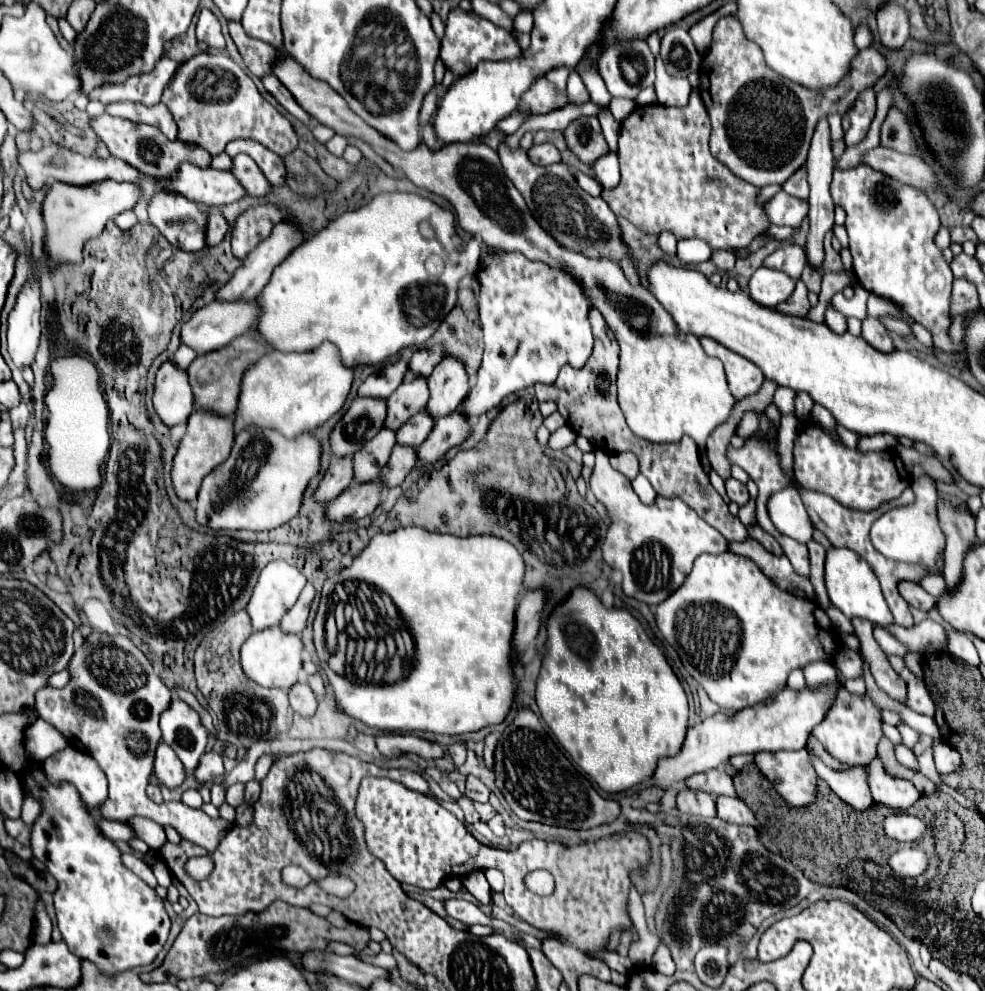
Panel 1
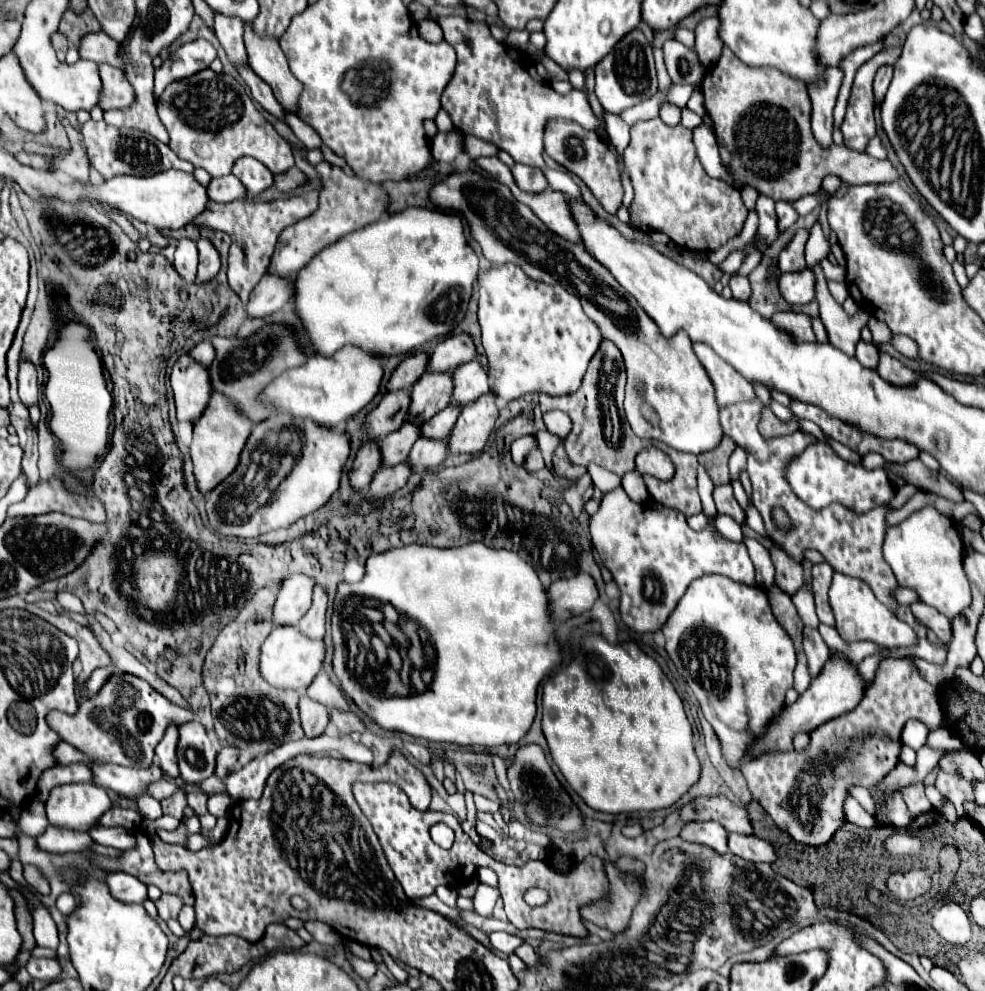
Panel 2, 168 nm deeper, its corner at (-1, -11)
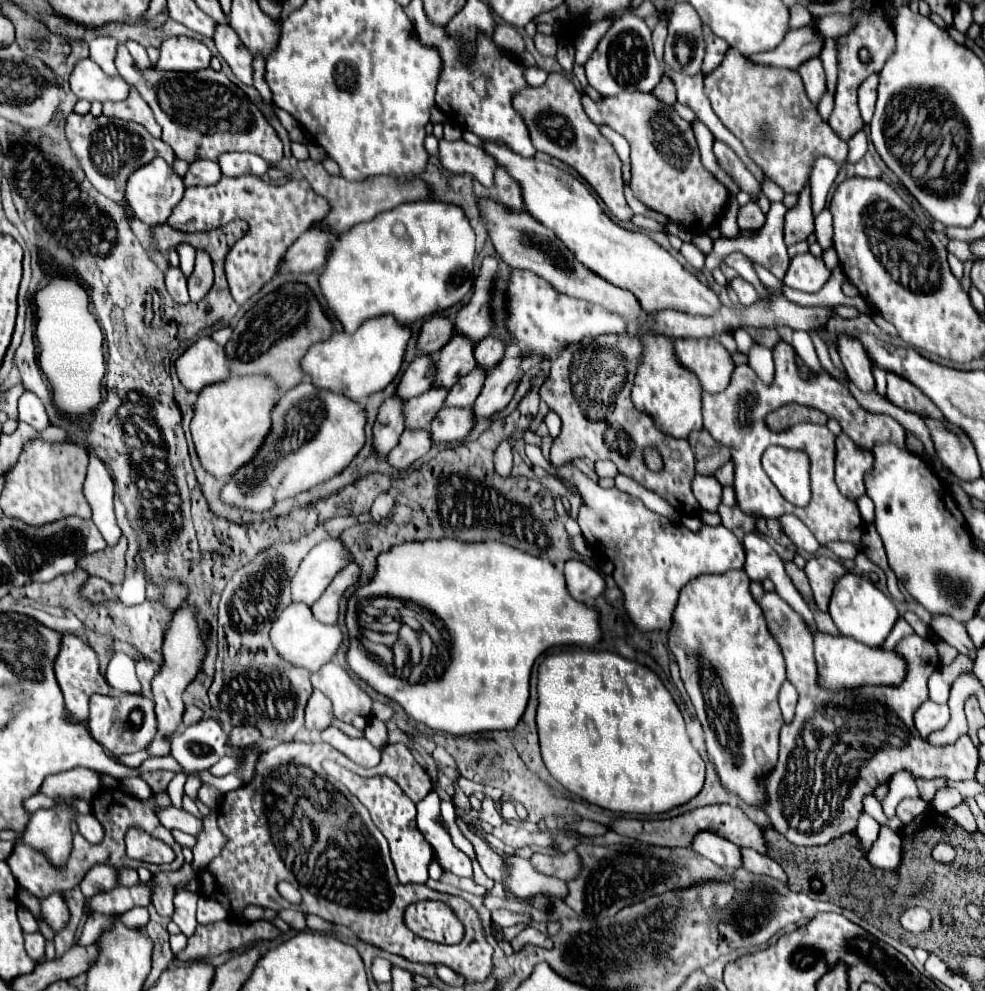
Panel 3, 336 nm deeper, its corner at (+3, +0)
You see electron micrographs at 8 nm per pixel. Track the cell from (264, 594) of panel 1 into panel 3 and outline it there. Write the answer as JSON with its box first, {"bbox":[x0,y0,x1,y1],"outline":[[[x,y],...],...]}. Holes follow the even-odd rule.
{"bbox":[291,538,349,606],"outline":[[[339,538],[317,544],[291,578],[291,600],[311,606],[325,590],[325,584],[347,564],[349,554],[343,550]]]}

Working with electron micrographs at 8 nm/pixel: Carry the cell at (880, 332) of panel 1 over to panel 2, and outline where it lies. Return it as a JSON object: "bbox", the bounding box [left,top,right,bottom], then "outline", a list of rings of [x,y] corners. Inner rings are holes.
{"bbox":[877,353,919,385],"outline":[[[881,353],[877,373],[881,373],[881,377],[885,377],[885,381],[891,381],[893,385],[913,385],[913,381],[917,381],[917,377],[919,377],[913,369],[909,369],[901,361],[889,357],[887,353]]]}

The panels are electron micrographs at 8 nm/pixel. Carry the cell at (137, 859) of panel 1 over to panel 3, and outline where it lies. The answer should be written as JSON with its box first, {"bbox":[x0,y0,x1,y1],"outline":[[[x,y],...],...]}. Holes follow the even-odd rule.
{"bbox":[81,866,117,898],"outline":[[[93,866],[85,878],[81,880],[81,890],[85,894],[85,898],[91,898],[95,894],[101,894],[101,892],[109,892],[117,886],[117,868],[113,866]]]}

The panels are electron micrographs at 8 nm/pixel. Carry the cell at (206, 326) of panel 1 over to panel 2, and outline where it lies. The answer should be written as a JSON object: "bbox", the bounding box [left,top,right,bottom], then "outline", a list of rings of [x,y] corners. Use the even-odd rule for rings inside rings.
{"bbox":[245,273,293,317],"outline":[[[269,273],[257,283],[245,309],[249,317],[265,317],[281,309],[289,299],[293,299],[293,295],[293,277],[279,277]]]}

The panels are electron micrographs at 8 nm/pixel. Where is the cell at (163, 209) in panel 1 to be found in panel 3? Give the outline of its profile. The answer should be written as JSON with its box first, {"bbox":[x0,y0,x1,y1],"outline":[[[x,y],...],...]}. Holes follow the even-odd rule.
{"bbox":[165,266,189,304],"outline":[[[169,266],[169,270],[165,272],[165,284],[167,284],[167,290],[169,290],[171,298],[173,298],[177,304],[187,304],[187,302],[189,302],[187,278],[185,278],[185,274],[183,274],[181,268]]]}

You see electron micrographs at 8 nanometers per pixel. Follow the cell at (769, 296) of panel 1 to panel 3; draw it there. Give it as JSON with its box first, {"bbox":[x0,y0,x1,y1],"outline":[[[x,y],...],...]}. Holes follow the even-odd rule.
{"bbox":[783,252,831,294],"outline":[[[807,252],[807,254],[791,258],[791,264],[783,278],[783,284],[793,290],[813,294],[825,286],[829,276],[831,276],[831,270],[825,268],[823,258],[817,258]]]}

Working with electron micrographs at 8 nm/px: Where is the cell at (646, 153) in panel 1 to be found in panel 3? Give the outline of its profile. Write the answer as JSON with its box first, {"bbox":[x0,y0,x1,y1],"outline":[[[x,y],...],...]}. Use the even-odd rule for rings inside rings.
{"bbox":[583,92,729,234],"outline":[[[625,92],[603,102],[593,102],[583,94],[583,108],[595,124],[607,124],[623,134],[631,146],[631,190],[647,208],[667,216],[689,234],[711,230],[729,204],[727,188],[701,164],[699,148],[691,124],[677,112],[657,102],[651,94]]]}

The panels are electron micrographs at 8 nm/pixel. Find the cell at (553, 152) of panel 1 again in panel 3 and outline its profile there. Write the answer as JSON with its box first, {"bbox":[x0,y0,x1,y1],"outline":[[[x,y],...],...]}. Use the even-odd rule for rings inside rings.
{"bbox":[495,166,523,210],"outline":[[[499,166],[495,170],[495,184],[497,184],[497,200],[503,206],[509,206],[511,210],[523,210],[523,192],[521,186],[517,186],[517,180],[513,180],[513,176],[509,176],[509,172]]]}

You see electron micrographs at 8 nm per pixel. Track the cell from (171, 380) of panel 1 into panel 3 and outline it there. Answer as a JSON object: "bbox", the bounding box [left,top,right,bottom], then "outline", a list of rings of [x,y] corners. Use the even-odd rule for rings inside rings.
{"bbox":[175,336,229,394],"outline":[[[209,336],[199,338],[175,360],[177,378],[187,392],[197,394],[203,386],[221,382],[229,378],[229,368],[225,366],[225,350],[215,344]]]}

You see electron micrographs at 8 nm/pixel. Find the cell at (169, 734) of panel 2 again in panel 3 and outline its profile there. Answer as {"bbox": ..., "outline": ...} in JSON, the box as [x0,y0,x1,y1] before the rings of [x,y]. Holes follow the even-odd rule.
{"bbox":[151,610,205,738],"outline":[[[179,610],[169,626],[169,630],[165,632],[165,644],[163,644],[163,666],[159,670],[159,674],[153,678],[151,686],[153,686],[153,700],[155,700],[155,714],[157,714],[157,724],[159,724],[159,736],[163,738],[173,738],[177,732],[181,732],[183,722],[183,692],[187,688],[187,684],[195,678],[195,674],[199,672],[201,660],[203,660],[205,648],[203,648],[203,640],[199,636],[197,630],[197,622],[195,622],[195,610]]]}

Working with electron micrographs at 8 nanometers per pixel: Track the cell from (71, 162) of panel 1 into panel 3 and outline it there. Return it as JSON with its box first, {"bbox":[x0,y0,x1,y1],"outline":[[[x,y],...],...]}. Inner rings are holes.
{"bbox":[125,158,185,226],"outline":[[[155,158],[129,176],[127,186],[125,186],[125,200],[131,206],[135,218],[139,218],[151,226],[167,222],[167,218],[171,216],[171,210],[177,206],[177,202],[181,202],[181,198],[185,194],[183,178],[173,172],[175,170],[163,158]]]}

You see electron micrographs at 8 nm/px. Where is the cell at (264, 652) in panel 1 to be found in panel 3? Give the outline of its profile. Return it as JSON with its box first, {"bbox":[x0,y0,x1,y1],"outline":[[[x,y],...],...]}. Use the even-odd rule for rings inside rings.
{"bbox":[269,604,343,672],"outline":[[[289,604],[281,616],[277,618],[277,622],[273,624],[271,632],[269,632],[271,644],[277,650],[277,656],[291,664],[291,666],[301,666],[309,672],[317,672],[325,662],[329,662],[333,658],[333,654],[337,652],[343,634],[337,626],[329,626],[329,624],[321,624],[313,618],[309,606],[305,604]]]}

